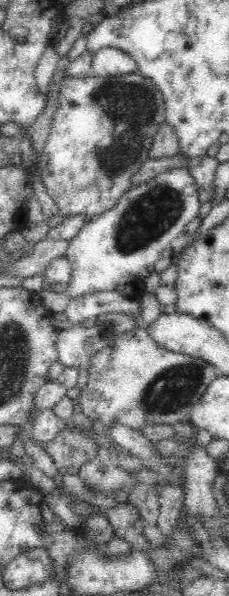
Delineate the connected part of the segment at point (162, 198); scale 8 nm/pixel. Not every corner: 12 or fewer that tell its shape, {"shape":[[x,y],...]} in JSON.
{"shape":[[187,167],[132,186],[69,240],[74,301],[141,299],[198,215]]}

